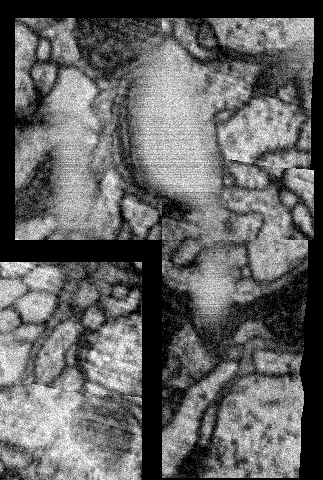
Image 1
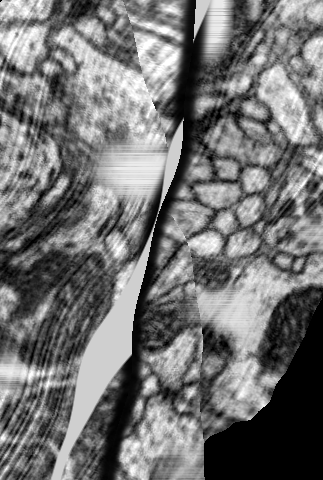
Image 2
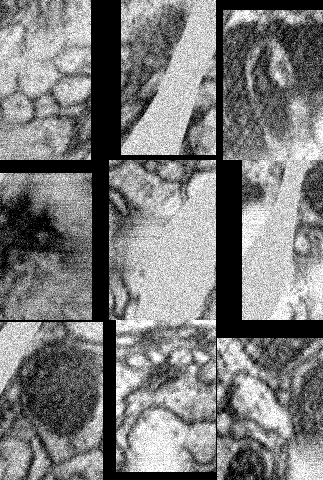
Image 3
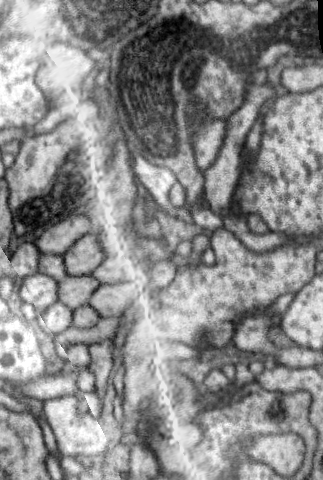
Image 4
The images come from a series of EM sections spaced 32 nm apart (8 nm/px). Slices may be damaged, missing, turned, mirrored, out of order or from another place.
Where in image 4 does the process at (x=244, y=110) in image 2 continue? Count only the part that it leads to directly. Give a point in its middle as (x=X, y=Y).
(x=87, y=383)

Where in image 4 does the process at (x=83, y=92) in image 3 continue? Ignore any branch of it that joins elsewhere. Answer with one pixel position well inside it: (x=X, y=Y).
(x=110, y=301)

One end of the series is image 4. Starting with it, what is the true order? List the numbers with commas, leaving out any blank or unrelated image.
4, 1, 3, 2

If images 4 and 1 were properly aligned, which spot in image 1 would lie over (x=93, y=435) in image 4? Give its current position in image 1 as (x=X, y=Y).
(x=31, y=428)

